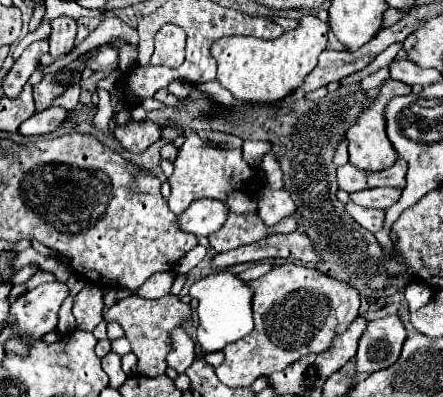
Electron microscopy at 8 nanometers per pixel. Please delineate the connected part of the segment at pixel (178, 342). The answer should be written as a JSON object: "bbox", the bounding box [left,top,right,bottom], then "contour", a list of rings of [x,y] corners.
{"bbox":[166,328,194,372],"contour":[[[174,328],[170,332],[170,340],[172,340],[172,350],[166,356],[166,362],[170,368],[174,368],[176,372],[184,372],[192,360],[194,360],[194,342],[192,338],[184,332],[184,328]]]}

